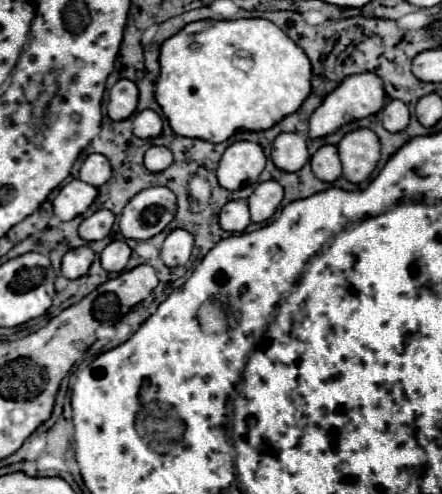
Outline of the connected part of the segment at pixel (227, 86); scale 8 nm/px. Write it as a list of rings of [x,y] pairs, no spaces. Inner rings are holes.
[[[203,19],[203,21],[189,23],[177,35],[173,35],[171,39],[167,39],[161,45],[159,63],[161,63],[161,75],[157,79],[157,95],[155,95],[155,99],[161,105],[165,117],[169,119],[171,129],[177,135],[181,135],[181,137],[195,137],[195,139],[203,139],[203,141],[209,141],[209,143],[223,143],[235,131],[265,131],[265,129],[271,129],[273,125],[277,125],[277,121],[283,121],[289,113],[295,113],[301,107],[301,103],[305,101],[305,97],[309,97],[309,93],[311,93],[311,63],[309,63],[309,59],[305,57],[305,53],[275,23],[271,23],[267,19],[233,19],[233,21]],[[235,53],[243,53],[243,57],[249,59],[247,61],[249,65],[243,67],[243,69],[237,67]]]

